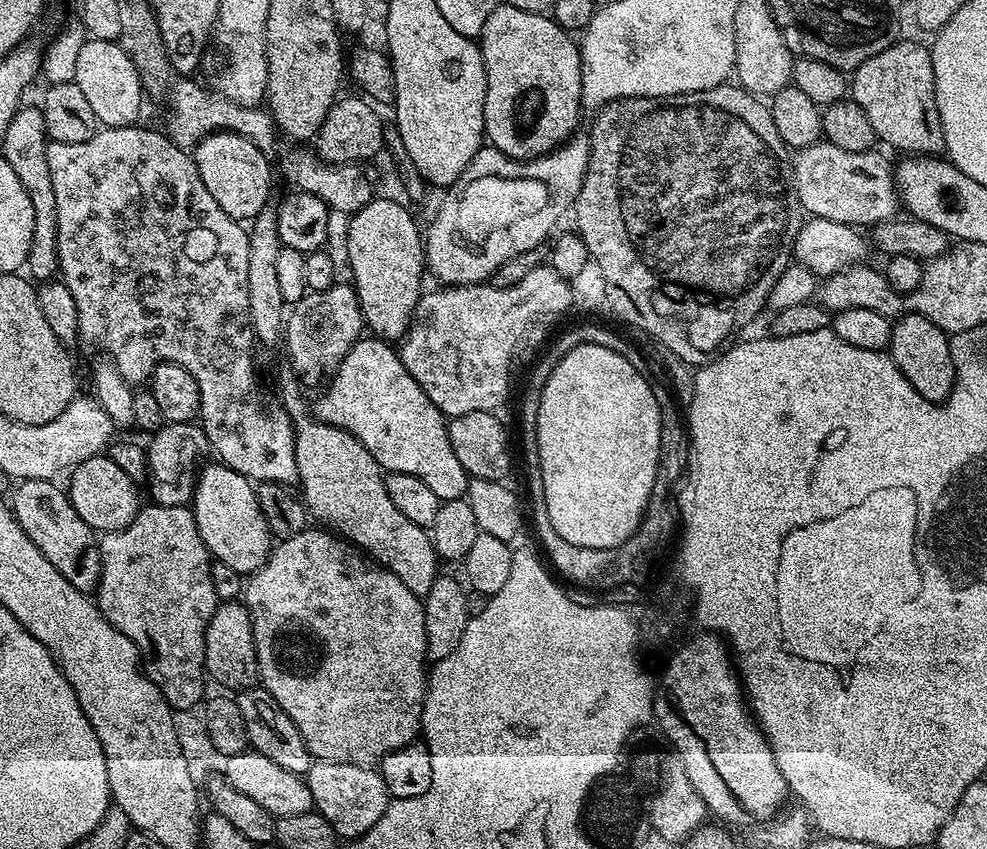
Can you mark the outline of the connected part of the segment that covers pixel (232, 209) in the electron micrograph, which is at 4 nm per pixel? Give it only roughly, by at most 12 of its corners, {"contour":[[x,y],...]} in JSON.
{"contour":[[211,132],[195,145],[206,190],[231,220],[270,203],[272,168],[254,142]]}

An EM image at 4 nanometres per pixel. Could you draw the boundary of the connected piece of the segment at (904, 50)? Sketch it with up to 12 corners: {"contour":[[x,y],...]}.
{"contour":[[897,39],[850,76],[881,145],[939,157],[929,45]]}

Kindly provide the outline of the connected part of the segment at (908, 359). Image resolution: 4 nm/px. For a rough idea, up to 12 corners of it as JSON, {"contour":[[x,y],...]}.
{"contour":[[918,313],[892,325],[887,351],[932,404],[956,381],[948,333]]}

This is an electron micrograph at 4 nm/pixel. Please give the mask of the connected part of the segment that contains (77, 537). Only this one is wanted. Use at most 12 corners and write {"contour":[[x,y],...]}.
{"contour":[[52,480],[10,507],[46,562],[82,593],[100,582],[98,536]]}

